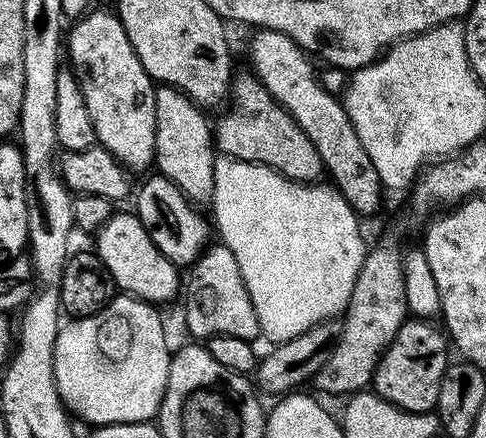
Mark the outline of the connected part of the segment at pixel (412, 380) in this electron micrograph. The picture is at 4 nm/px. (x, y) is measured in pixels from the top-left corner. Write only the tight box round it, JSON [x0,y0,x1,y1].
[372,318,449,412]

